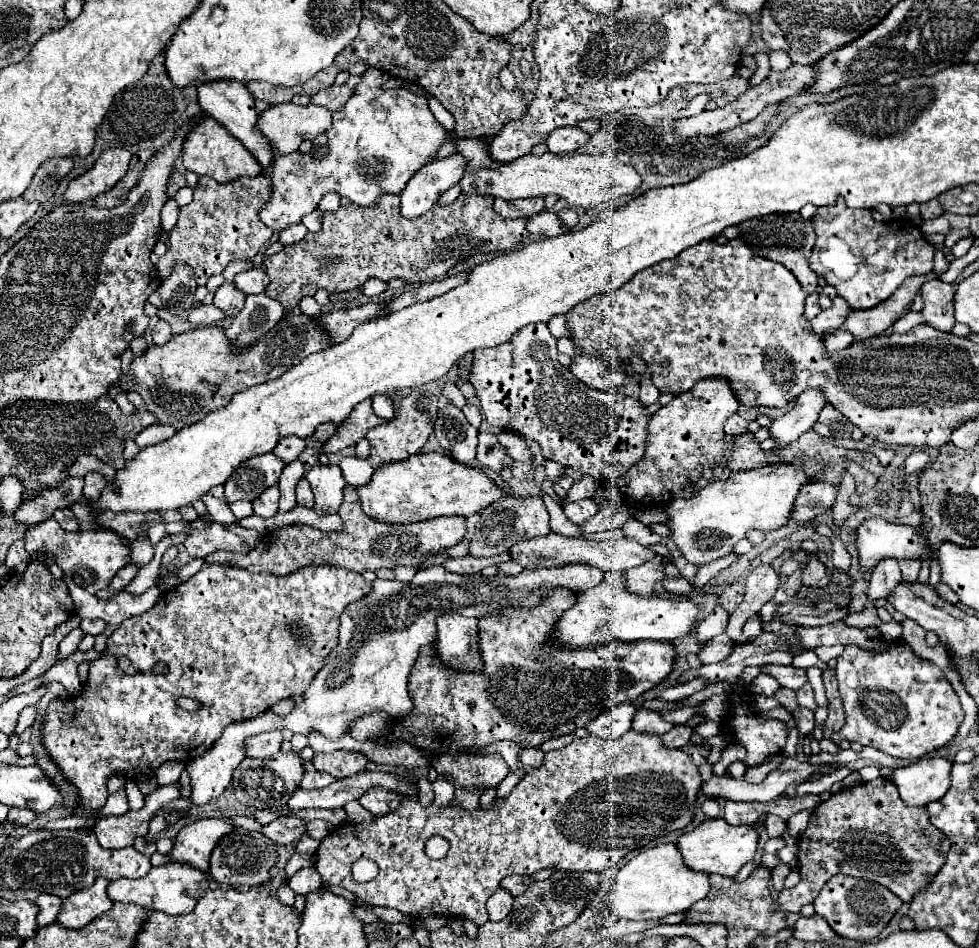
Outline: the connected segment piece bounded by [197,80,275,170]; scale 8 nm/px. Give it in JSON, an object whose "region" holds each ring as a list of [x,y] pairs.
{"region":[[[217,80],[215,84],[199,84],[197,92],[199,92],[199,106],[219,124],[223,124],[235,138],[239,138],[243,146],[255,156],[255,160],[269,170],[275,160],[275,154],[269,138],[265,138],[257,128],[259,114],[255,110],[255,98],[251,96],[251,92],[243,84],[235,84],[235,80]]]}

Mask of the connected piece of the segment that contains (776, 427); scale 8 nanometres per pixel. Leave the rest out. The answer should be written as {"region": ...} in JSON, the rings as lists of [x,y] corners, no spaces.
{"region":[[[819,390],[803,392],[803,396],[799,396],[795,406],[783,418],[771,424],[771,438],[775,440],[775,444],[779,448],[785,448],[791,442],[795,442],[803,432],[807,432],[815,424],[819,410],[823,406],[825,400]]]}

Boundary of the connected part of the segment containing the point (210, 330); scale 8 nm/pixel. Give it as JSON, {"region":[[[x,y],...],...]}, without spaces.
{"region":[[[295,314],[281,318],[279,324],[247,352],[231,352],[227,338],[219,326],[195,328],[173,336],[167,344],[151,344],[141,356],[135,356],[129,372],[119,378],[119,388],[123,392],[137,392],[147,404],[147,410],[157,416],[161,424],[171,424],[175,428],[191,426],[203,420],[215,408],[223,408],[227,400],[249,386],[263,384],[277,378],[289,366],[299,364],[311,350],[329,348],[329,338],[317,326],[315,318],[305,314]]]}

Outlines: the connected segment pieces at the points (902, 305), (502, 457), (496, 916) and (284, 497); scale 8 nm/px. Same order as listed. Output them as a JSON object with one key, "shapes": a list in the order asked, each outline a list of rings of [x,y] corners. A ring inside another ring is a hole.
{"shapes":[[[[935,272],[929,274],[921,274],[921,276],[911,276],[907,278],[893,296],[889,296],[883,304],[869,308],[869,310],[853,310],[847,320],[845,320],[845,328],[857,338],[857,340],[867,340],[873,336],[883,334],[885,330],[891,328],[893,322],[897,322],[899,318],[903,318],[913,304],[915,294],[921,292],[921,286],[929,280],[939,278]]],[[[481,432],[479,434],[479,446],[477,446],[477,460],[495,470],[495,472],[501,472],[503,466],[511,466],[513,464],[513,458],[507,456],[507,452],[503,452],[501,444],[497,442],[495,434],[489,434],[489,432]]],[[[497,888],[491,898],[487,900],[487,912],[489,912],[489,920],[491,922],[499,922],[503,920],[513,904],[513,896],[507,896],[507,892],[503,892],[503,888]]],[[[299,460],[285,466],[285,470],[279,476],[279,488],[281,488],[281,500],[279,500],[279,514],[289,512],[295,508],[295,486],[301,480],[305,468]]]]}

